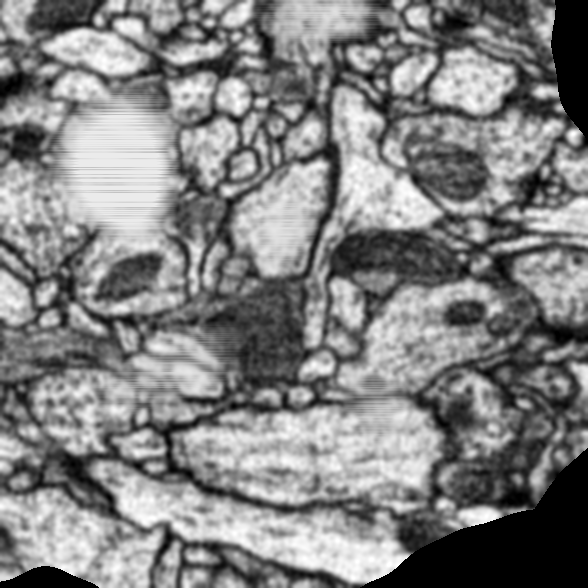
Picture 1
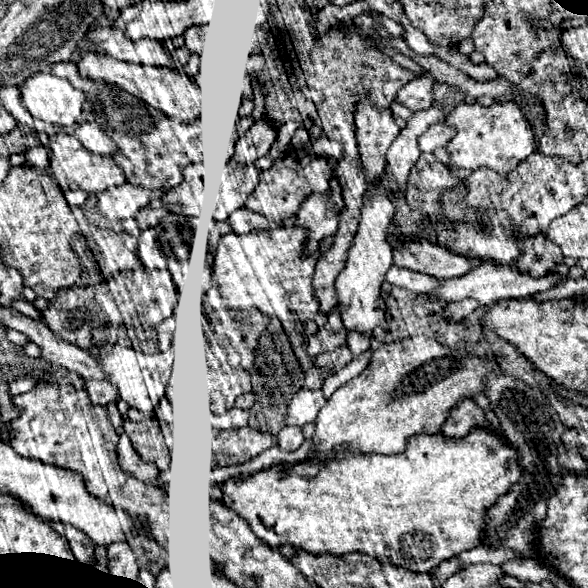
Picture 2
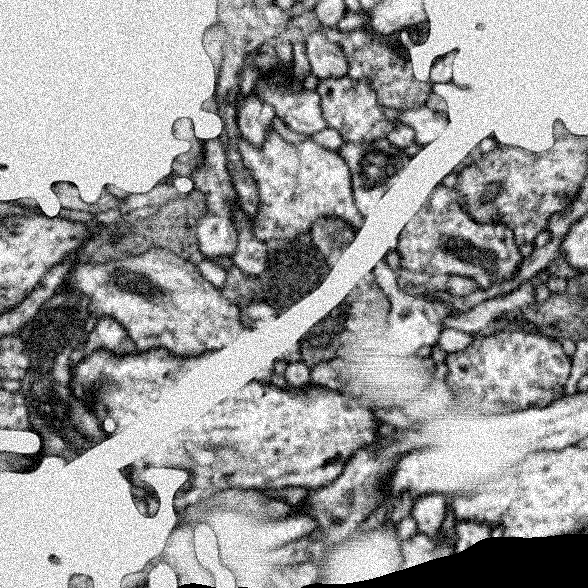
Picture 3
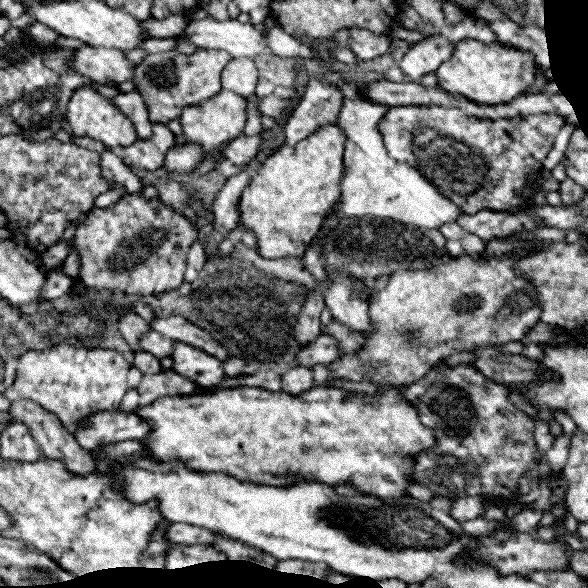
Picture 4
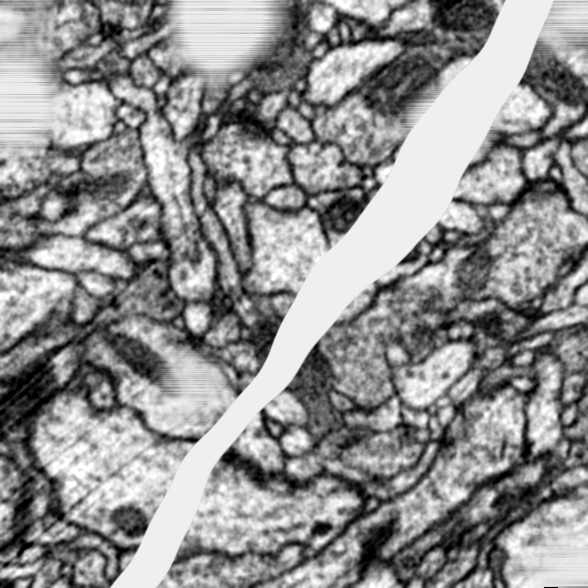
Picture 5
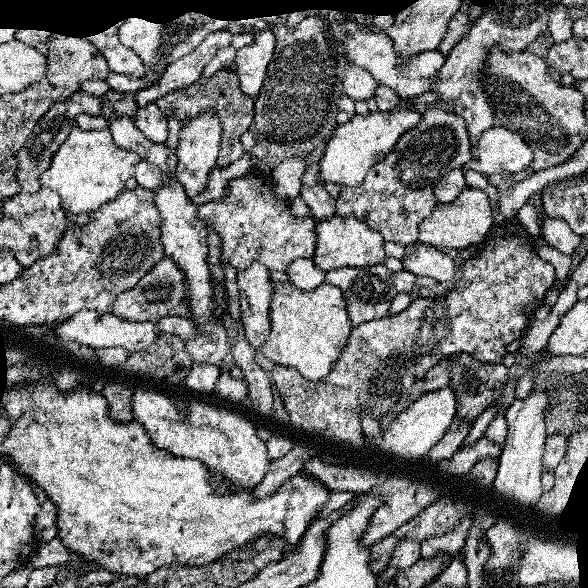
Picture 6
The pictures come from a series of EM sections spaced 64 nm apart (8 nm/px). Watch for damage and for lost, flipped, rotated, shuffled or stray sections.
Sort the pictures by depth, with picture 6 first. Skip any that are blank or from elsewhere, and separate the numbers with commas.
6, 5, 2, 3, 1, 4

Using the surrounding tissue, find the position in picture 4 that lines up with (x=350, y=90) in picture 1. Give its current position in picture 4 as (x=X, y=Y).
(x=357, y=77)

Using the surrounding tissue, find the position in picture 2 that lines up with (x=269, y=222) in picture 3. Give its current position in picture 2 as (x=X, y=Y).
(x=307, y=307)

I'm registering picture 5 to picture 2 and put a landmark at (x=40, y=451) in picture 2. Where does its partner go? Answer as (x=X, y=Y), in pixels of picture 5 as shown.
(x=509, y=454)

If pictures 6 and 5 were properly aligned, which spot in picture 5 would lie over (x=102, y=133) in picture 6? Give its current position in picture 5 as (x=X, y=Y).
(x=94, y=83)

